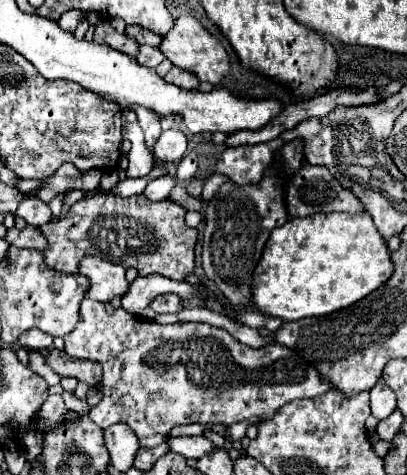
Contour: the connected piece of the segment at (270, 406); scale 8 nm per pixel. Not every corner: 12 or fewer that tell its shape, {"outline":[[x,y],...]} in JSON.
{"outline":[[84,299],[90,419],[140,447],[330,389],[278,343]]}

